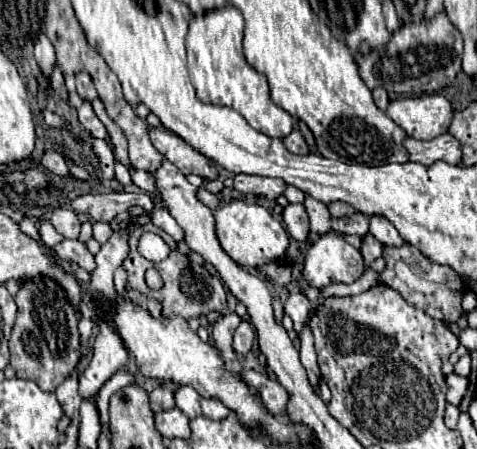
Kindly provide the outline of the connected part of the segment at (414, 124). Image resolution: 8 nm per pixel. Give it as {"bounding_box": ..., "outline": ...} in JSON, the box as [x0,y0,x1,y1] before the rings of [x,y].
{"bounding_box":[385,93,453,139],"outline":[[[441,93],[395,99],[385,113],[415,139],[433,139],[447,133],[453,119],[451,103]]]}

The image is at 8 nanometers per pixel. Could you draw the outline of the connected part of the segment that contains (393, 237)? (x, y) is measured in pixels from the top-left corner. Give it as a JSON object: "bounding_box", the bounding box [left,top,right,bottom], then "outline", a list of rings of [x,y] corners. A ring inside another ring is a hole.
{"bounding_box":[369,217,405,247],"outline":[[[371,217],[371,227],[369,233],[381,241],[385,247],[401,247],[401,243],[405,243],[405,239],[401,239],[399,231],[383,217]]]}

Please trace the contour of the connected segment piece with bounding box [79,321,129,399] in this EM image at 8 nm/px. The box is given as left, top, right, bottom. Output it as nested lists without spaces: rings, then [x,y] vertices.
[[[101,321],[91,365],[79,377],[79,395],[83,399],[95,397],[97,391],[101,389],[101,385],[117,369],[121,369],[127,363],[127,359],[129,359],[129,353],[123,347],[123,343],[121,343],[119,335],[115,333],[115,329],[107,321]]]

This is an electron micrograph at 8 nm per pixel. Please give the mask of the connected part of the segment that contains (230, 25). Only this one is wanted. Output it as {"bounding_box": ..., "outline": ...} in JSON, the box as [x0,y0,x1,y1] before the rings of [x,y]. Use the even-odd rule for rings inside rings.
{"bounding_box":[187,5,293,139],"outline":[[[233,5],[205,11],[205,15],[193,15],[187,35],[191,83],[197,91],[197,99],[201,99],[203,103],[231,107],[239,111],[253,129],[281,139],[291,133],[293,117],[283,107],[271,101],[267,77],[247,63],[243,55],[243,31],[245,19]]]}

